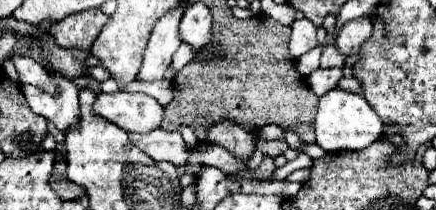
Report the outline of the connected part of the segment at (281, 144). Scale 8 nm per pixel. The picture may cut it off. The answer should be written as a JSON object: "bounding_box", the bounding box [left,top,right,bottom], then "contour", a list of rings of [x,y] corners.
{"bounding_box":[258,140,288,156],"contour":[[[274,140],[274,142],[258,142],[258,150],[262,150],[262,148],[266,148],[268,150],[268,154],[270,156],[280,156],[280,154],[284,154],[286,150],[288,150],[288,144],[284,142],[284,140]]]}

